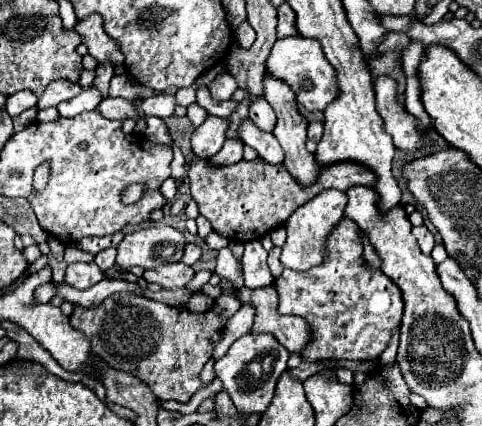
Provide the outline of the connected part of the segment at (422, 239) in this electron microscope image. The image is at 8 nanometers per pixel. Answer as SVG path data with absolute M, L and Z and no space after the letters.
M422 225L422 227L414 227L414 229L412 229L412 235L416 237L422 253L424 253L424 255L430 255L430 251L432 251L432 247L434 247L434 237L432 237L432 233Z

